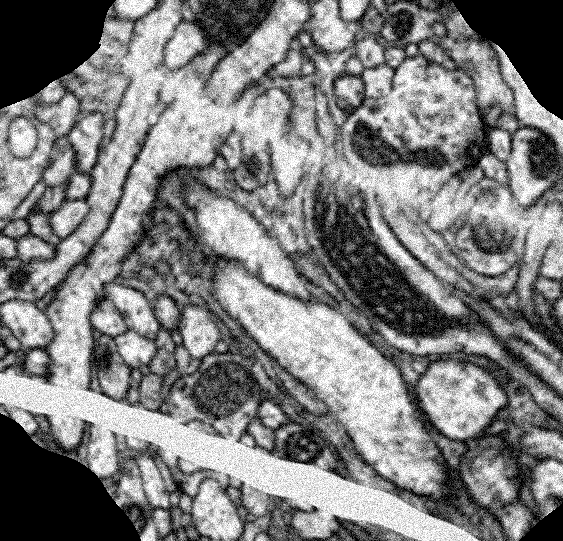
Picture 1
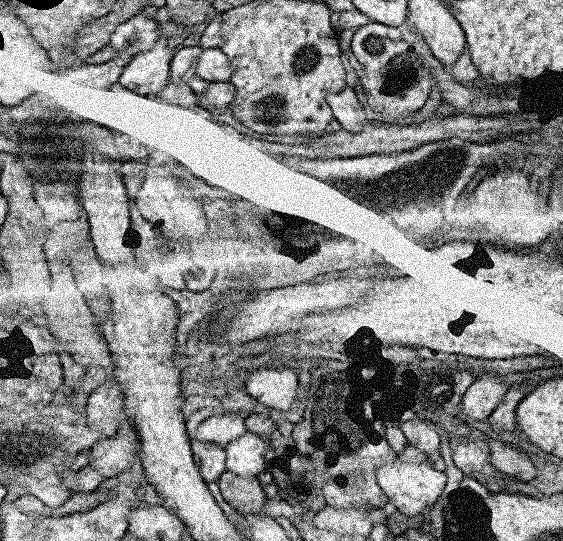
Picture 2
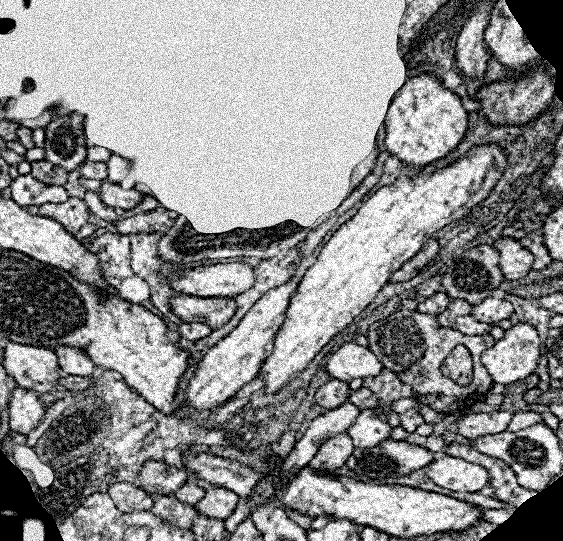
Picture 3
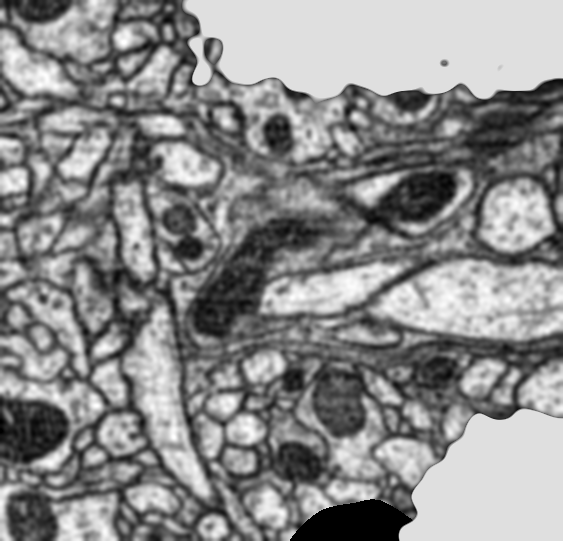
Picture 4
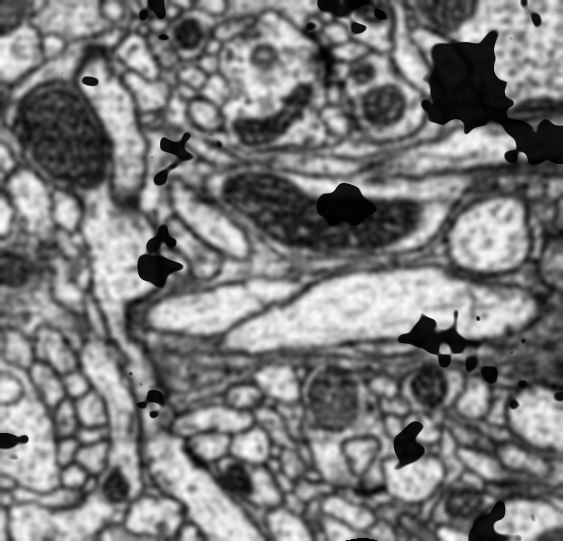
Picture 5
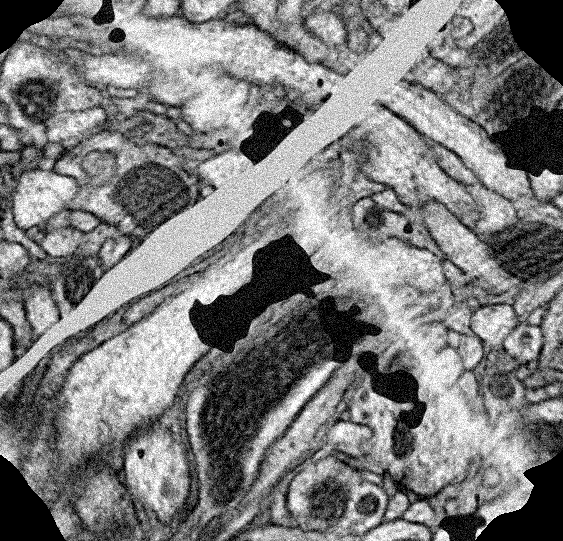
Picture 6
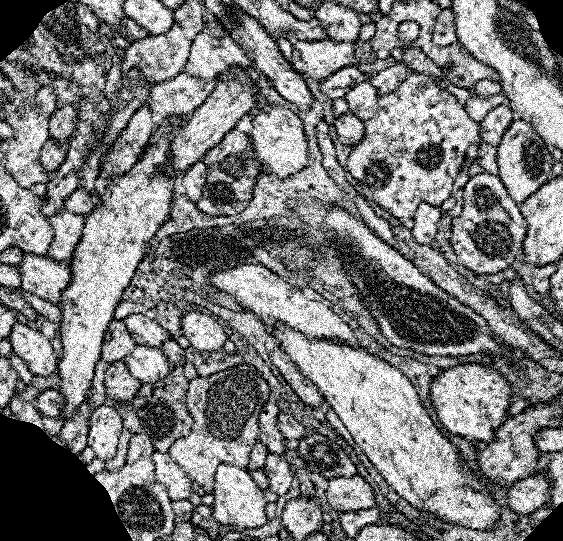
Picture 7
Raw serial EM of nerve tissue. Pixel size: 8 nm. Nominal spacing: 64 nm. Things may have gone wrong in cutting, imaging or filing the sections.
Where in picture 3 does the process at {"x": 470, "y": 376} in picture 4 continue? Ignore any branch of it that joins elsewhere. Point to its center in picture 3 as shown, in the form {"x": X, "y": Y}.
{"x": 517, "y": 262}

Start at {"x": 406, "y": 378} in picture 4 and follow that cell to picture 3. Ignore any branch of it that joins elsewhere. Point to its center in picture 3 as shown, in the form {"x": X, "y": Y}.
{"x": 437, "y": 304}

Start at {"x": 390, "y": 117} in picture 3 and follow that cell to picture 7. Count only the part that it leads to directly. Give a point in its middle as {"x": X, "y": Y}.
{"x": 470, "y": 400}

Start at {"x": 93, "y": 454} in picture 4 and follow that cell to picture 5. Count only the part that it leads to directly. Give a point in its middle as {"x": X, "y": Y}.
{"x": 72, "y": 477}

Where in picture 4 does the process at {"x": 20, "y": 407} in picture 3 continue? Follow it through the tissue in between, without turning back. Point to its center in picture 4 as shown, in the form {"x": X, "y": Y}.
{"x": 11, "y": 182}

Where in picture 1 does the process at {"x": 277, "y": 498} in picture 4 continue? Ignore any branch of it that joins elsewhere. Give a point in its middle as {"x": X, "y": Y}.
{"x": 102, "y": 459}

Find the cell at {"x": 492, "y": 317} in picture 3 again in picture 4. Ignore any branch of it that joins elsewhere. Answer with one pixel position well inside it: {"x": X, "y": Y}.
{"x": 417, "y": 415}

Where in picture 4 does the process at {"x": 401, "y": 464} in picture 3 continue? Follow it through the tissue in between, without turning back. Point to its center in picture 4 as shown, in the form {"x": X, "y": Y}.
{"x": 240, "y": 462}

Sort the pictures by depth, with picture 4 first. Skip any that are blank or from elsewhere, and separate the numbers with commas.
4, 7, 2, 6, 1, 5, 3

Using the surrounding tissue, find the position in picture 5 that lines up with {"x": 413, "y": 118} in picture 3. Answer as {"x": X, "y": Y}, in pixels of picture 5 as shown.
{"x": 479, "y": 231}

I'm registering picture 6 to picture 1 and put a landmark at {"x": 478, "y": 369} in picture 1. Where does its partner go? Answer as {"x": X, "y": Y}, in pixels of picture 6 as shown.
{"x": 185, "y": 489}

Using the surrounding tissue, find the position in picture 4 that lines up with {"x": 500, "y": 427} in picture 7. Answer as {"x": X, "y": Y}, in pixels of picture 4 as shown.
{"x": 552, "y": 216}

